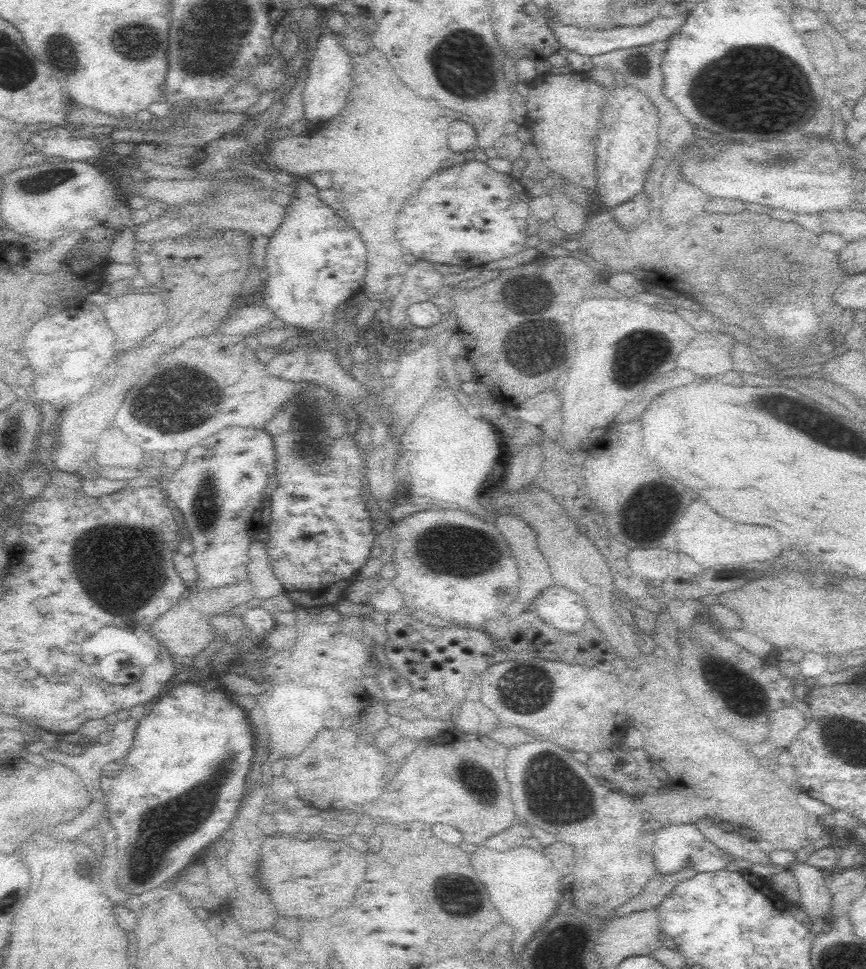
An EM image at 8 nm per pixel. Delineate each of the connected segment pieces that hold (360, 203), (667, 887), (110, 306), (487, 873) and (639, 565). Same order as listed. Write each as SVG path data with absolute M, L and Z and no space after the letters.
M366 45L364 54L366 56L351 55L352 89L349 90L345 107L324 124L323 132L326 134L280 138L270 146L270 162L275 170L288 174L301 175L310 174L310 172L332 174L332 182L338 184L338 192L342 192L344 196L344 210L348 214L346 220L348 222L354 220L354 228L362 232L362 238L368 248L368 268L366 268L362 291L368 296L384 296L384 293L400 278L405 267L400 266L404 264L402 260L404 252L392 252L392 250L402 250L402 246L398 246L394 238L396 216L402 210L404 202L420 190L420 184L430 176L434 176L434 172L450 156L446 134L448 134L448 126L451 122L458 121L460 114L448 108L442 108L434 100L418 98L410 88L406 88L398 80L390 63L376 48Z
M688 868L672 874L656 874L646 883L645 887L634 895L627 903L620 906L616 912L617 916L624 916L630 912L638 910L646 910L646 908L657 908L666 898L666 894L670 894L672 888L676 888L678 882L684 882L686 879L696 875L696 871Z
M124 294L104 304L104 316L116 334L116 350L122 350L138 344L138 340L152 334L166 320L166 306L154 294Z
M478 848L474 854L470 854L472 868L478 874L478 878L484 882L492 904L502 914L504 922L516 928L518 942L514 940L516 948L523 948L526 942L532 938L558 906L560 900L560 874L554 868L554 864L544 858L540 852L530 848L514 848L508 852L496 852L488 848Z
M636 548L627 558L631 571L649 581L663 581L679 565L678 558L662 548Z

